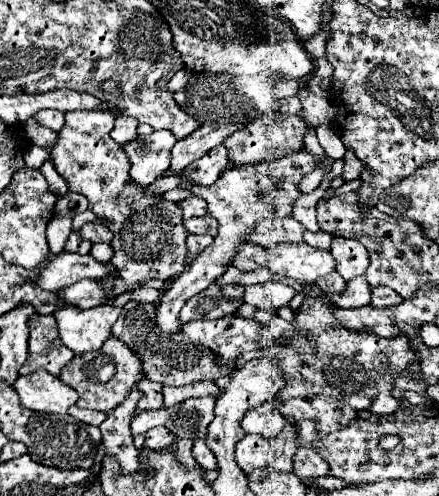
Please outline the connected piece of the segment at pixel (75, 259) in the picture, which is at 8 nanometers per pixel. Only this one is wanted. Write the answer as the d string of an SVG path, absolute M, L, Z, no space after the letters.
M63 250L43 266L43 270L37 276L37 286L49 292L57 292L59 288L71 286L83 278L99 280L113 272L117 270L111 264L101 264L89 254L81 256L81 254L69 254Z

